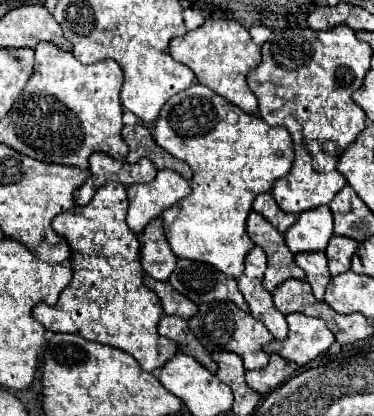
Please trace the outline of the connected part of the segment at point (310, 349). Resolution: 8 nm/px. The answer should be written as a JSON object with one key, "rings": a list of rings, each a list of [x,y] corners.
{"rings":[[[291,313],[287,317],[287,323],[289,323],[289,337],[285,341],[269,343],[265,347],[267,353],[279,353],[281,357],[295,361],[297,365],[305,365],[335,343],[335,337],[327,329],[325,321],[317,317]]]}

